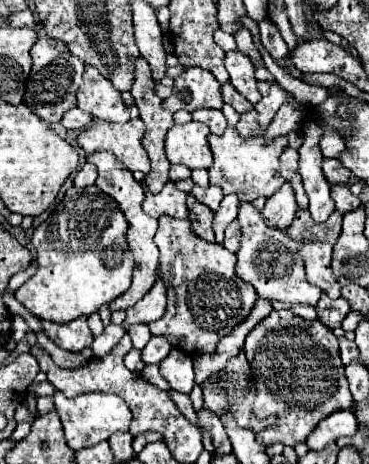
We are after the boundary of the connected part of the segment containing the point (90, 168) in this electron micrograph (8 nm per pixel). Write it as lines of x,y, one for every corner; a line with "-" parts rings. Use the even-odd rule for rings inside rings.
84,164
78,172
76,172
76,176
74,176
74,186
76,188
86,188
86,186
90,186
90,184
94,184
96,182
96,170
94,170
94,164

